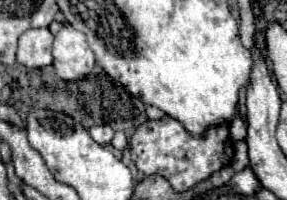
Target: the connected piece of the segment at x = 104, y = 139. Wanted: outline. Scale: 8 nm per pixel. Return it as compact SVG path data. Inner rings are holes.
M94 125L94 127L90 127L88 131L90 131L92 139L94 139L96 143L100 143L100 145L110 145L110 141L112 141L112 137L114 137L114 129L112 129L110 125Z

